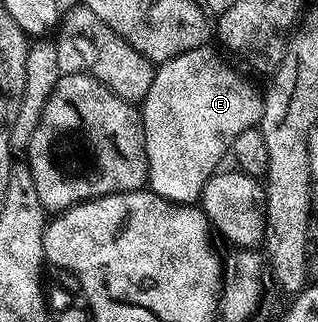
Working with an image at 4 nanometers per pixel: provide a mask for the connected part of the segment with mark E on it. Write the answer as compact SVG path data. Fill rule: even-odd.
M210 47L191 49L160 64L139 111L146 141L148 188L173 203L191 205L202 198L204 186L220 168L219 163L230 154L233 141L245 129L260 124L264 109L260 88L257 89Z

